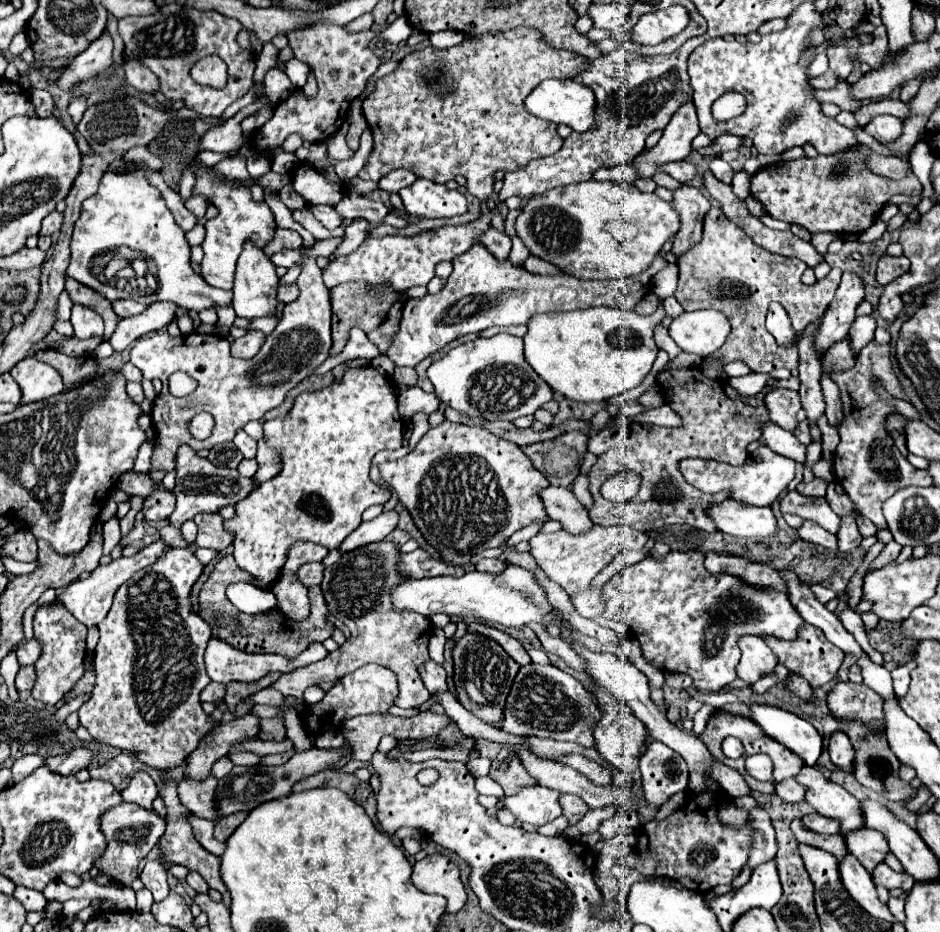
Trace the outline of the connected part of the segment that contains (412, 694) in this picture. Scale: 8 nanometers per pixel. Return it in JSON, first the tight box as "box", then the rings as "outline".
{"box":[272,540,432,709],"outline":[[[382,540],[378,544],[368,544],[364,548],[356,548],[352,552],[342,554],[336,566],[332,564],[324,570],[322,592],[328,602],[328,610],[332,616],[346,622],[352,636],[336,652],[330,652],[328,658],[314,662],[310,666],[298,668],[290,674],[282,674],[280,680],[272,684],[278,692],[300,700],[302,692],[308,686],[314,686],[320,682],[336,682],[338,678],[358,670],[360,666],[376,662],[380,666],[390,668],[398,678],[400,694],[396,698],[396,706],[403,709],[417,708],[430,698],[430,692],[424,688],[418,676],[418,666],[422,666],[430,658],[428,638],[432,636],[432,630],[430,630],[432,622],[430,618],[420,614],[392,612],[390,590],[400,580],[404,580],[396,572],[398,558],[400,558],[398,546]]]}

